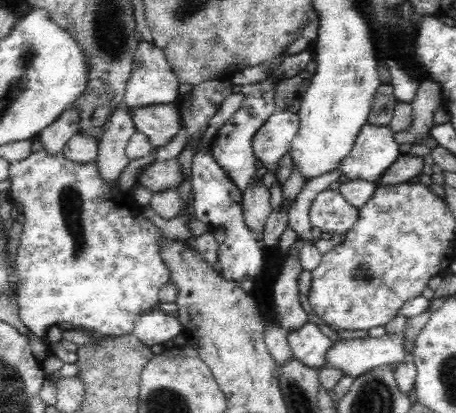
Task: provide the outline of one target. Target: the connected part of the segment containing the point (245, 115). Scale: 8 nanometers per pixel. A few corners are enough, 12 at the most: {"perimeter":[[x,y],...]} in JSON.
{"perimeter":[[274,89],[244,96],[211,142],[241,194],[256,174],[255,132],[276,111]]}

